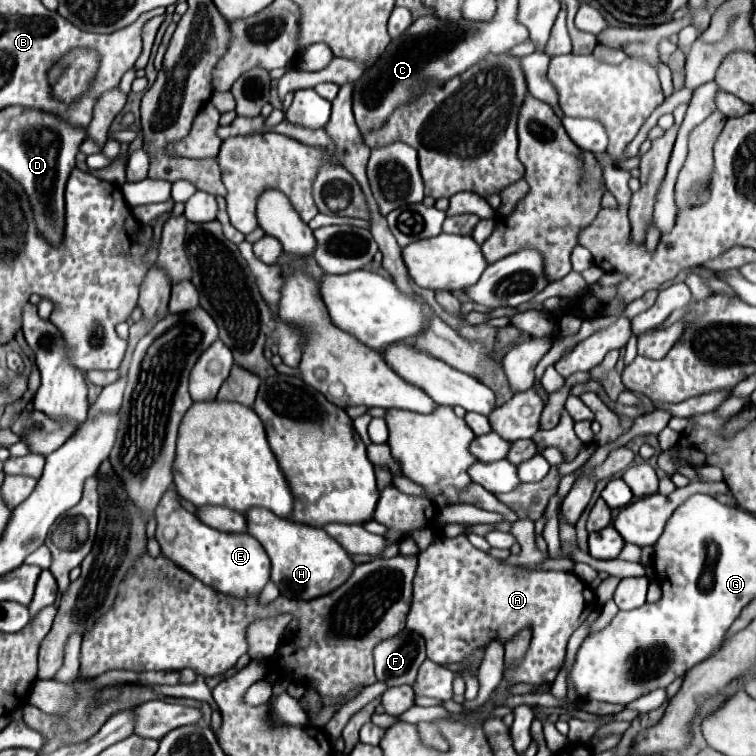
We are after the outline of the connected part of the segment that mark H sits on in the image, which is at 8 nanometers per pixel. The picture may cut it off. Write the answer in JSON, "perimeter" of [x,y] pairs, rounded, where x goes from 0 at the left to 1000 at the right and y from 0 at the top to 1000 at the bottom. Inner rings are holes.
{"perimeter":[[[337,672],[337,677],[327,677],[324,688],[327,688],[327,706],[340,712],[343,720],[351,725],[351,730],[358,741],[358,767],[366,772],[366,778],[372,780],[374,788],[414,794],[433,783],[440,783],[443,778],[448,778],[448,772],[454,772],[464,762],[470,746],[464,743],[464,738],[454,728],[454,722],[446,714],[440,714],[438,709],[433,709],[427,698],[406,698],[406,693],[390,693],[388,688],[374,688],[348,672]]]}

